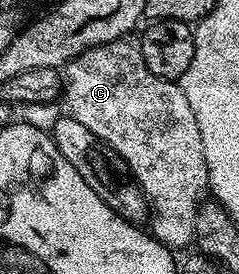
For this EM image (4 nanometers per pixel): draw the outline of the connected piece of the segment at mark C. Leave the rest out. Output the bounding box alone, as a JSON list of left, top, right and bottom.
[63,38,210,249]

